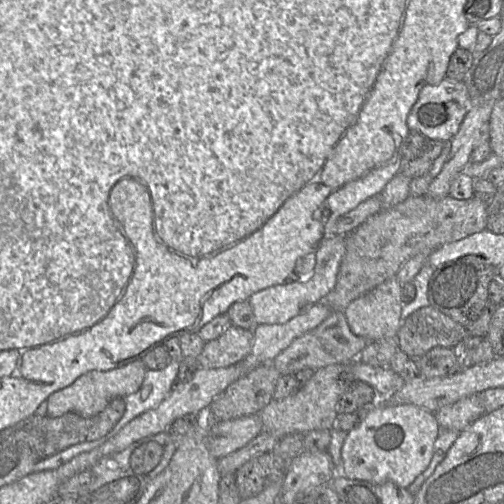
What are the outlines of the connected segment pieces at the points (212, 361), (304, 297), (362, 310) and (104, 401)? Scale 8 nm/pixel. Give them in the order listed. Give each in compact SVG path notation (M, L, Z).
M230 324L218 338L205 342L197 357L198 366L215 369L239 363L250 354L253 342L253 329Z
M334 235L324 241L315 252L316 261L313 271L302 274L299 280L274 285L251 295L248 301L253 309L256 324L283 324L302 313L307 307L322 301L336 285L345 253L346 236Z
M392 277L353 300L344 310L350 330L368 340L396 338L401 325L402 286Z
M142 360L108 371L92 370L79 376L69 386L55 391L48 398L48 417L58 417L68 412L90 418L105 409L111 400L135 393L143 383L147 367Z

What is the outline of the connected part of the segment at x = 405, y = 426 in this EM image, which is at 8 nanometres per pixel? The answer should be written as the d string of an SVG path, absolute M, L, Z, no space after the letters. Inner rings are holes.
M378 398L364 420L347 432L341 450L342 476L374 485L391 481L407 489L429 465L439 433L433 412L413 404L379 402Z

